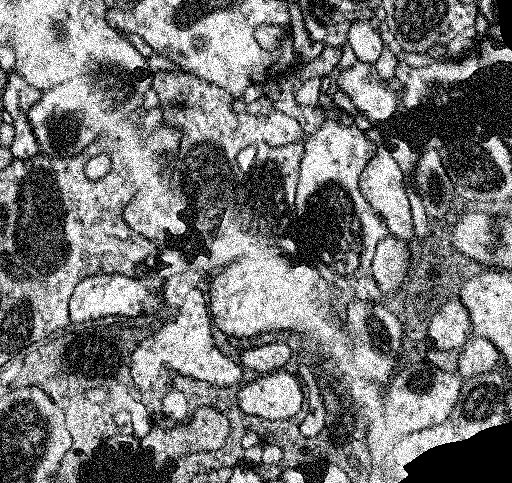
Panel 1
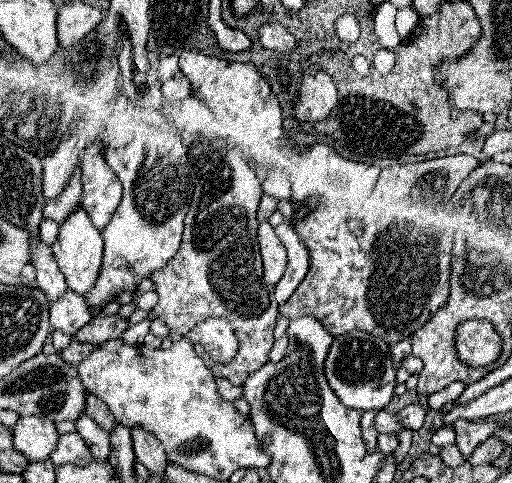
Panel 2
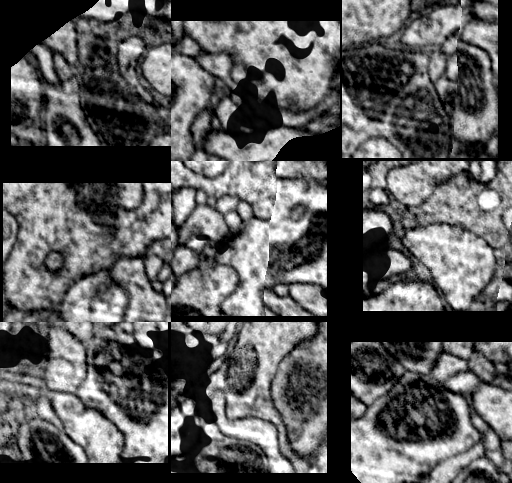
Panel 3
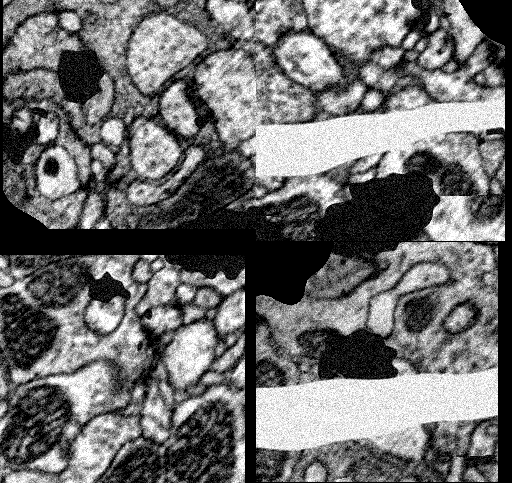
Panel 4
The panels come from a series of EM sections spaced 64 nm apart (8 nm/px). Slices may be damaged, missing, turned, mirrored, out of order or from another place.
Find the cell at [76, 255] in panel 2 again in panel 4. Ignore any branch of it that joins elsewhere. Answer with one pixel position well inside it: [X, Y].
[187, 355]

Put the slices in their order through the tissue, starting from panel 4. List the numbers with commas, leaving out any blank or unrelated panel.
4, 3, 1, 2

